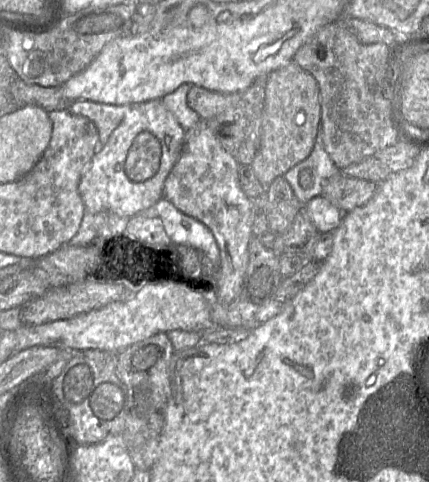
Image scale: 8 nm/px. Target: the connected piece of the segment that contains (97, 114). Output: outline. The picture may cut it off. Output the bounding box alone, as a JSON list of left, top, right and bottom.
[68,100,131,148]

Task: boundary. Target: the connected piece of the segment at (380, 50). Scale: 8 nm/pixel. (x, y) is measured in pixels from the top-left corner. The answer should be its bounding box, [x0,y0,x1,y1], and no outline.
[293,17,401,169]

